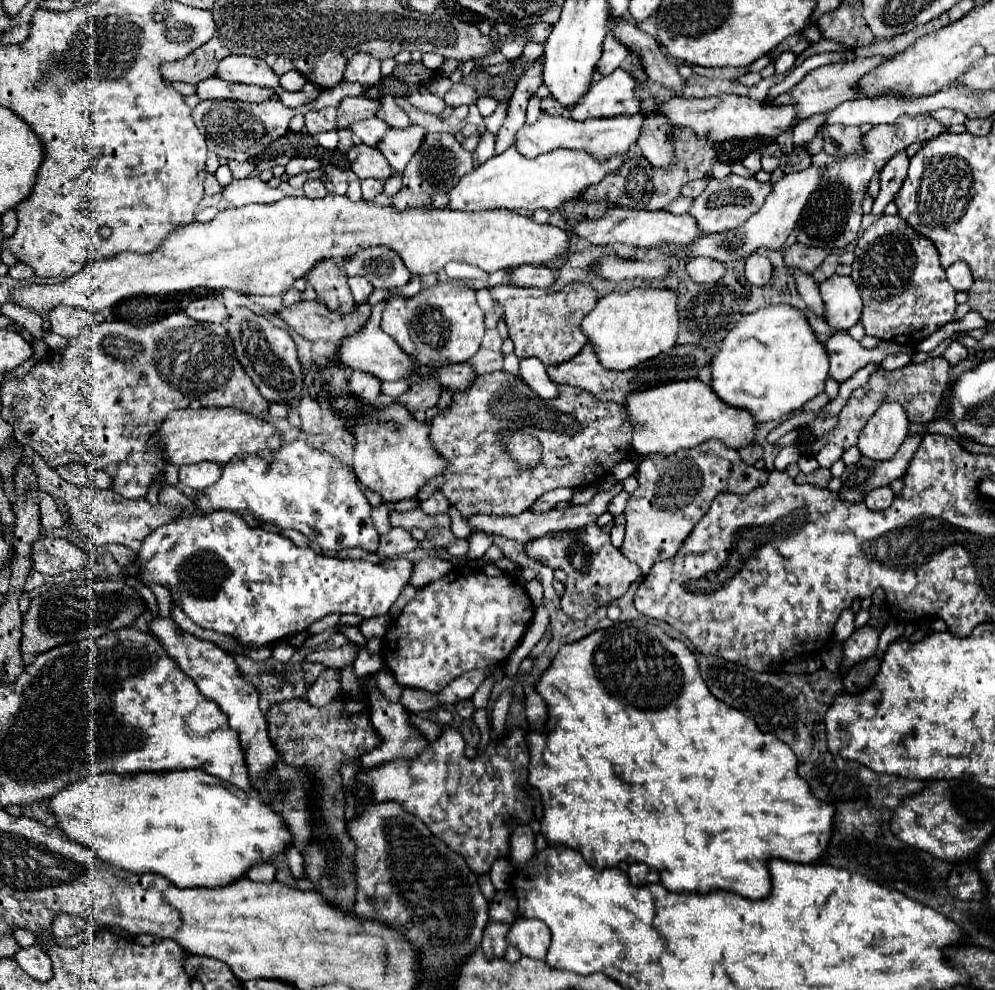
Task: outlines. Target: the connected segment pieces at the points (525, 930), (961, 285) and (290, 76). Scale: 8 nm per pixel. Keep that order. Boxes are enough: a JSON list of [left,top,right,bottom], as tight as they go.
[[507,918,551,960],[946,261,974,292],[281,72,307,90]]

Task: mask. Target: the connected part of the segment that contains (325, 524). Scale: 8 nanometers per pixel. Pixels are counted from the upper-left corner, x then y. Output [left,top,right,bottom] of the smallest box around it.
[181,440,379,552]

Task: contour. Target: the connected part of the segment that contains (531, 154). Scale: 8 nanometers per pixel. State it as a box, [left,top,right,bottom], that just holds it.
[515,116,643,160]

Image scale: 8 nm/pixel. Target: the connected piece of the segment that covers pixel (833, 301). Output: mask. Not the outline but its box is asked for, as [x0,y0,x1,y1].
[819,274,863,330]

